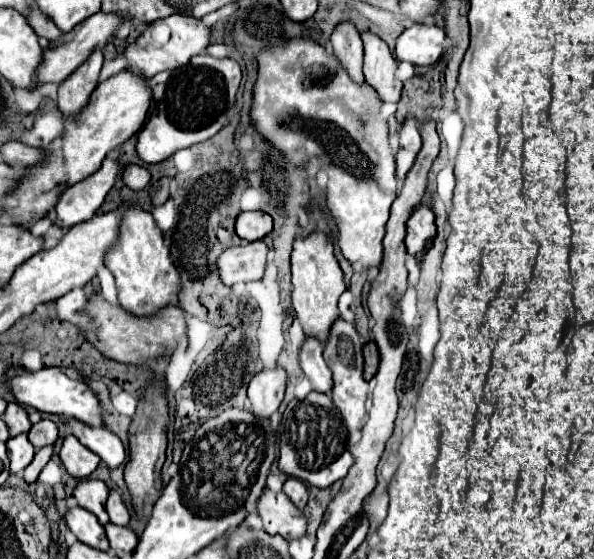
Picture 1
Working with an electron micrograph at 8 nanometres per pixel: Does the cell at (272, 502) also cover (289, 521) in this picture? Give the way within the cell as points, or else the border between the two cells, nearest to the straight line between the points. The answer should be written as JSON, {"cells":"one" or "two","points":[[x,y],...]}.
{"cells":"one","points":[[275,508]]}

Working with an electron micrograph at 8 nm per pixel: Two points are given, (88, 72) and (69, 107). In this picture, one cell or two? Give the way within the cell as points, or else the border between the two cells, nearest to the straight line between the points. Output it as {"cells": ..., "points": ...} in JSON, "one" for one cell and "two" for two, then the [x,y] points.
{"cells":"one","points":[[74,87]]}

